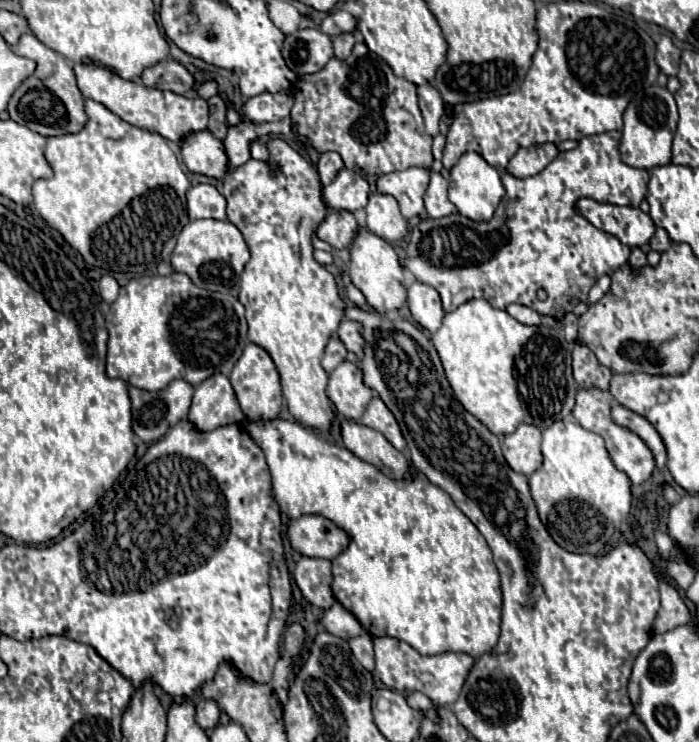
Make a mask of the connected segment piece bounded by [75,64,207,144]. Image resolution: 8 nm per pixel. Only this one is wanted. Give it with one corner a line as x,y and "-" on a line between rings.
75,64
75,76
77,76
77,86
85,98
105,104
111,112
121,116
131,126
159,134
173,144
179,144
191,132
201,132
207,128
207,100
203,98
185,98
169,90
165,92
151,90
151,88
145,88
143,84
123,80
117,74
109,72
107,68
101,68
95,64
91,66

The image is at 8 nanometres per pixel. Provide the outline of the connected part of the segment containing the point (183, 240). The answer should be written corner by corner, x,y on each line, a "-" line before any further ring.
193,220
183,226
177,246
171,254
171,266
175,272
187,274
195,286
225,292
229,294
235,284
239,284
239,276
249,260
249,250
243,240
243,234
229,220

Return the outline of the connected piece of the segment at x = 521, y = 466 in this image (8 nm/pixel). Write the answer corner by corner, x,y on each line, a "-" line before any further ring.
519,424
513,434
505,436
501,446
503,456
515,472
529,476
541,466
543,454
539,450
539,438
541,430
531,424

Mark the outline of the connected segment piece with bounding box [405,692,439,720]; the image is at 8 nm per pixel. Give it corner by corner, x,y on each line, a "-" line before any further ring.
409,692
405,700
407,700
407,704
409,704
411,708
415,708
415,710
423,710
423,712
427,712
427,716
429,716
429,718
439,720
439,716
437,716
437,712
435,712
435,704
433,704
425,694

